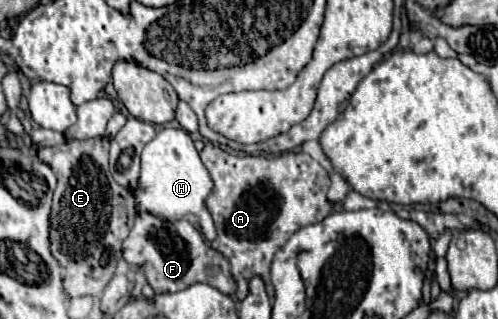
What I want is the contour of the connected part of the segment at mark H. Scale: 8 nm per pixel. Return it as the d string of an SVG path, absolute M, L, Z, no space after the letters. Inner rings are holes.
M162 128L152 142L148 142L141 154L140 184L134 190L136 206L166 222L176 222L184 216L194 216L199 223L199 229L210 242L217 237L212 214L204 206L208 194L212 192L212 178L206 166L200 160L198 150L194 148L192 138L182 128Z

